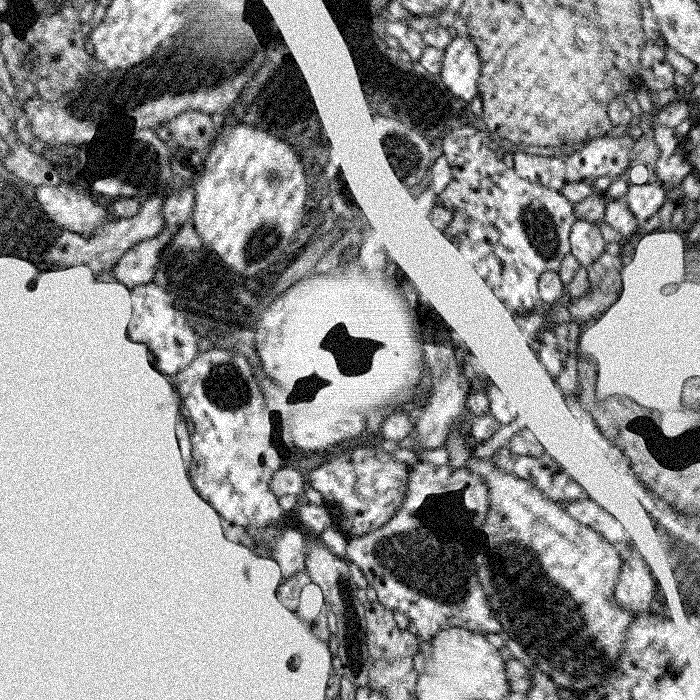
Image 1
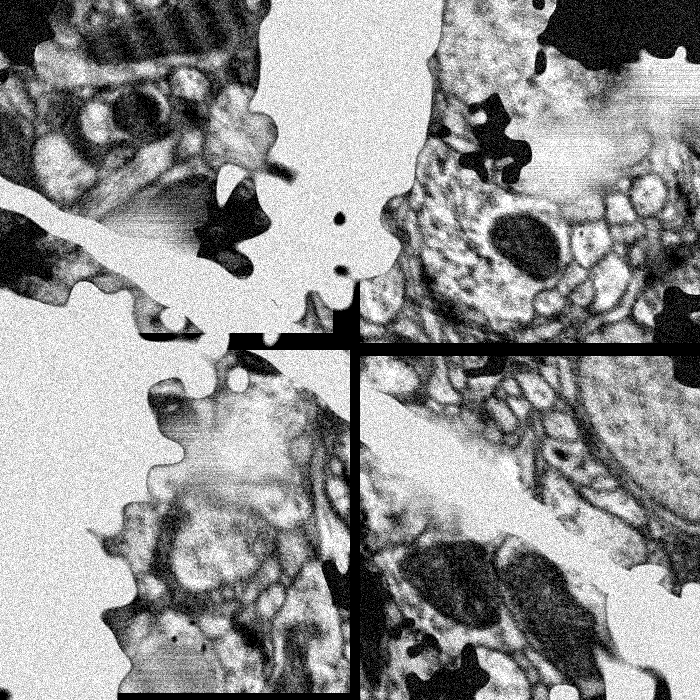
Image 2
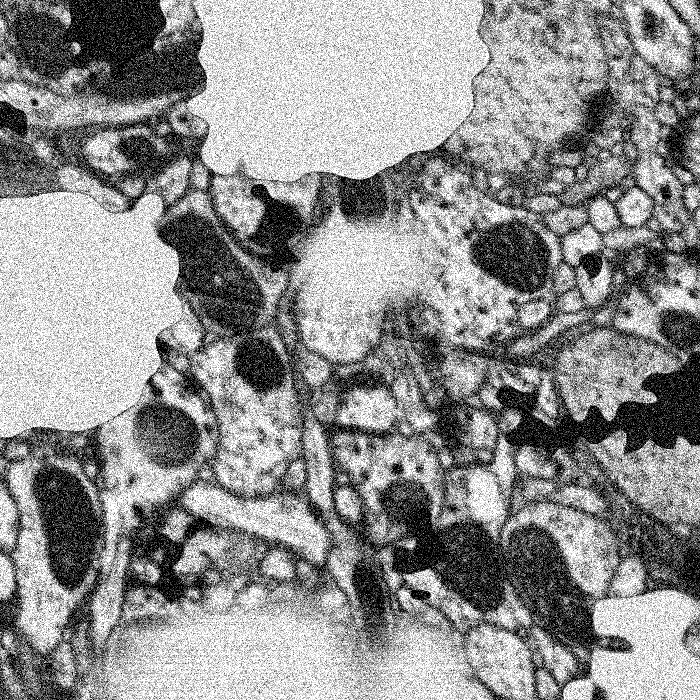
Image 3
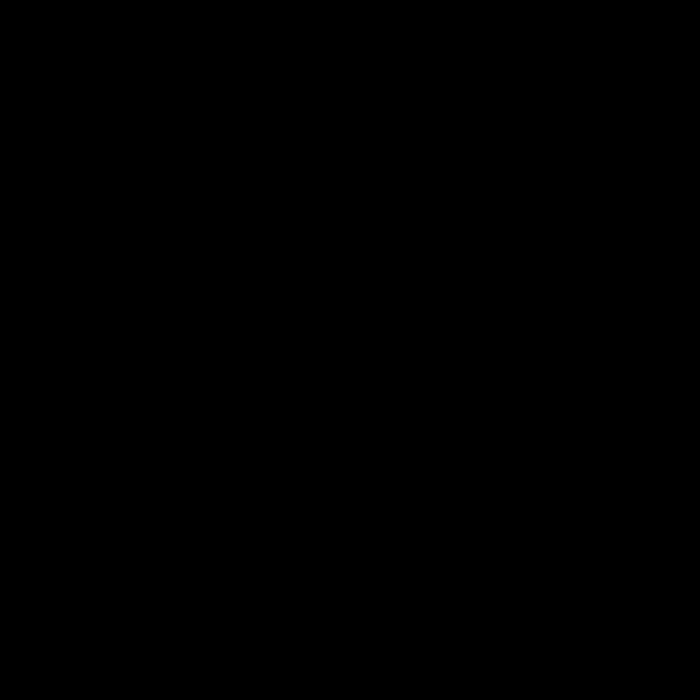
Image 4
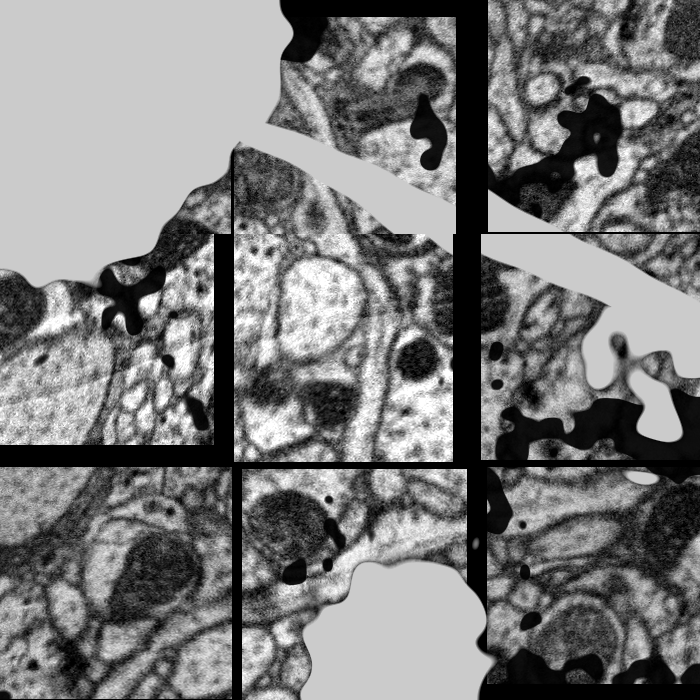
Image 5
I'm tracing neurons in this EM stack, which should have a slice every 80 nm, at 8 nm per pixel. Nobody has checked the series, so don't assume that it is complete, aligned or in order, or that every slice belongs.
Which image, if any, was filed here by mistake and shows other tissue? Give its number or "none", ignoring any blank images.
none

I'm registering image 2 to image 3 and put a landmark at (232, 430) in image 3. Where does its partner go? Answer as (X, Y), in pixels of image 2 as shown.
(229, 409)

